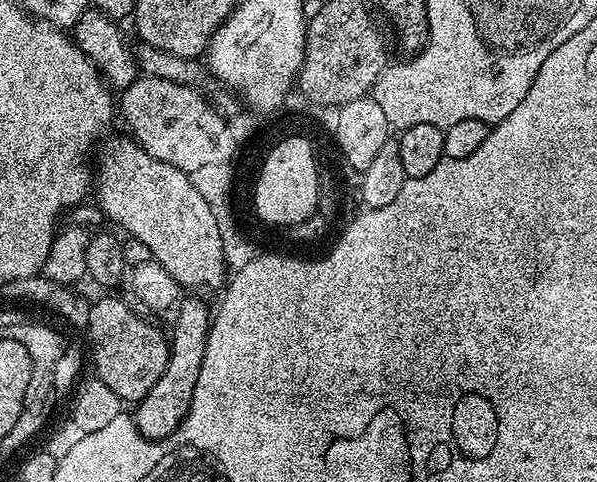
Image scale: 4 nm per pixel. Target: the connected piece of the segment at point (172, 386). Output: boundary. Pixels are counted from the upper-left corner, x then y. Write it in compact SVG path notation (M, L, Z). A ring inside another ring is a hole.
M186 296L176 306L177 326L174 327L173 333L171 329L171 348L167 367L155 383L155 387L151 387L151 391L147 391L144 399L136 402L135 405L137 430L151 441L160 441L161 438L176 431L179 423L187 415L191 407L191 399L195 395L195 383L199 379L199 367L203 367L205 344L211 324L211 309L208 309L197 297L200 296Z

